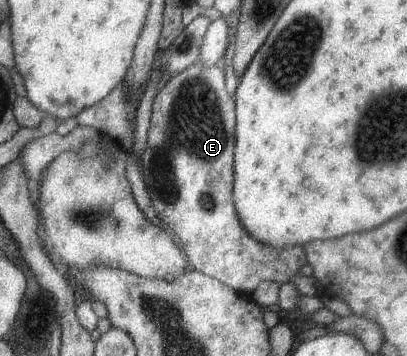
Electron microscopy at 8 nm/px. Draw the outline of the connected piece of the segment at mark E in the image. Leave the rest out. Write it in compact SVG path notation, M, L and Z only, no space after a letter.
M199 60L185 70L171 76L156 94L152 104L147 147L140 156L157 216L165 227L179 236L179 243L190 258L192 270L215 277L238 293L251 295L261 281L273 281L281 286L289 283L307 263L302 247L272 247L255 240L242 226L234 205L234 150L236 102L225 88L225 70L222 64L205 66Z

